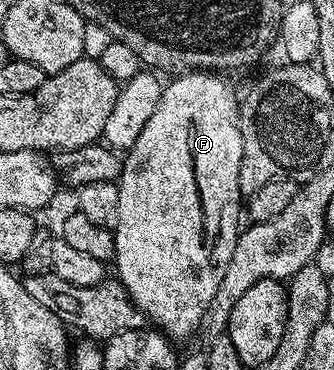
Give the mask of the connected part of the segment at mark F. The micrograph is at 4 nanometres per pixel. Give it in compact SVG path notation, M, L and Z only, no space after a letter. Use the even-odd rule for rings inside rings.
M186 71L174 76L173 81L161 90L159 107L155 107L151 119L147 119L139 139L124 154L121 163L121 176L116 183L119 187L119 223L113 234L115 239L116 276L122 287L131 295L131 299L145 312L146 318L160 332L170 338L189 337L198 332L203 315L207 315L207 307L211 307L211 299L215 299L215 291L219 291L219 283L223 283L223 275L227 272L227 263L231 263L231 251L235 251L235 243L239 236L237 220L243 217L243 194L239 187L239 167L243 159L243 135L241 134L241 114L239 112L239 97L233 94L233 89L224 81L224 76L213 71Z

